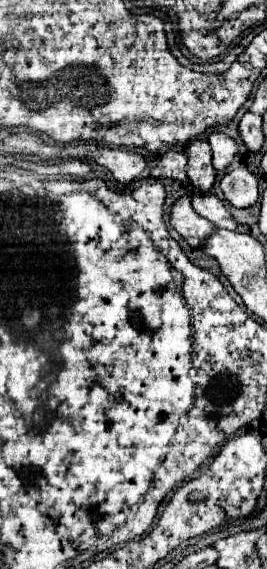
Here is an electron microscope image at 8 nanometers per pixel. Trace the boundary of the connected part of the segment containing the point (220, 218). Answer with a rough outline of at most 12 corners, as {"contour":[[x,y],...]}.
{"contour":[[214,194],[192,196],[192,206],[218,228],[238,230],[230,210]]}

